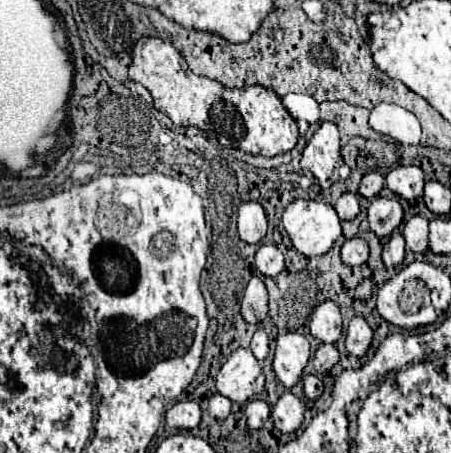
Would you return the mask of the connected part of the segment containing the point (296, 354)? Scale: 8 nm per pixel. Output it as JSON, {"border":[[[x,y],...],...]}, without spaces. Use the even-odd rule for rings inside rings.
{"border":[[[288,332],[278,336],[274,354],[274,372],[286,390],[298,384],[308,358],[310,358],[310,342],[302,334]]]}

